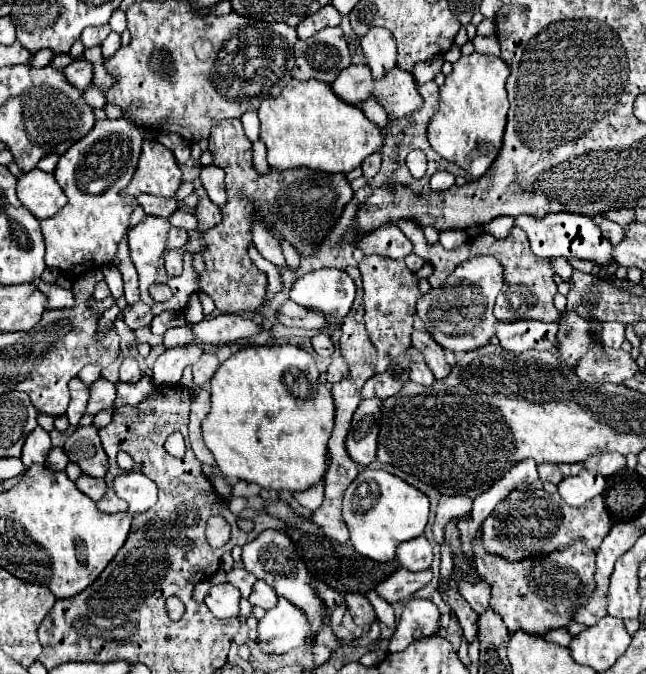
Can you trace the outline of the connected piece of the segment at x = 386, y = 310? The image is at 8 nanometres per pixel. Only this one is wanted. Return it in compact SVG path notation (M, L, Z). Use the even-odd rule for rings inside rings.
M380 255L364 257L358 265L364 281L364 323L370 327L372 343L378 351L376 373L386 371L392 359L410 347L412 335L412 315L416 311L416 299L420 297L416 275L404 265L404 261L394 261Z

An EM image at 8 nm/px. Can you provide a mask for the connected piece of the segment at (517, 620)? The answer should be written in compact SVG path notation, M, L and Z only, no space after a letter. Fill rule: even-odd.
M482 529L474 535L474 571L480 579L490 583L492 609L500 613L510 633L520 627L532 635L544 635L552 629L568 627L574 621L574 611L586 605L594 593L594 571L596 571L596 551L588 549L584 543L574 543L562 551L552 551L550 555L540 555L534 559L510 561L502 555L494 555L484 549Z

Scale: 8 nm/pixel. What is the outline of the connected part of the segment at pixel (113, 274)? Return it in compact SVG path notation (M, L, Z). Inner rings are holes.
M108 263L102 271L104 271L104 281L106 281L108 287L110 287L112 299L120 299L120 297L124 295L124 291L122 291L122 275L120 275L120 271L116 269L114 263Z

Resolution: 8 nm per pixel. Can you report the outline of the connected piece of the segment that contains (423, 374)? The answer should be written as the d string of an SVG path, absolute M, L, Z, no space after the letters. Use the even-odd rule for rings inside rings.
M412 363L410 365L410 379L414 383L420 383L420 385L426 385L426 387L432 387L436 383L434 375L430 373L430 369L424 365L424 363Z

